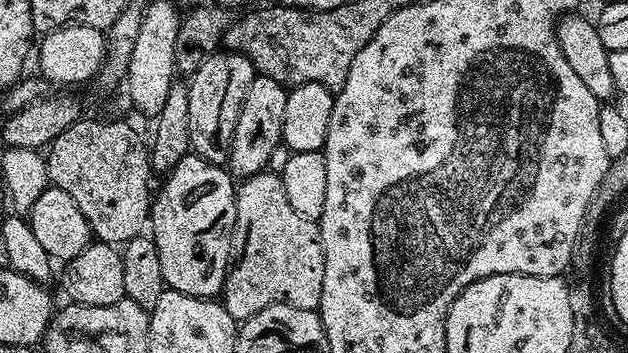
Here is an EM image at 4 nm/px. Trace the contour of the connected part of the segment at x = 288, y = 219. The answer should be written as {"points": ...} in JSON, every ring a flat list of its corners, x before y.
{"points":[[262,171,244,178,236,186,237,223,236,232,241,232,241,254,236,254,229,273,225,277,223,304,226,311,240,323,251,315,263,311,268,305,294,305,300,309,317,309,321,304,325,252,321,242,321,227,318,222,307,219,291,207,287,191,276,173]]}

